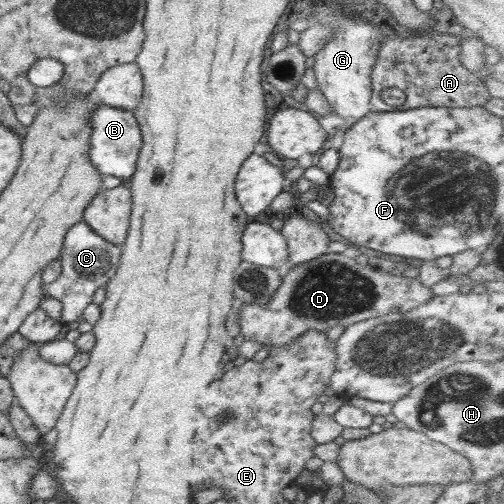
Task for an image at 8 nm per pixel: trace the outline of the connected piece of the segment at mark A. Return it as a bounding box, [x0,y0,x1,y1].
[370,31,491,111]

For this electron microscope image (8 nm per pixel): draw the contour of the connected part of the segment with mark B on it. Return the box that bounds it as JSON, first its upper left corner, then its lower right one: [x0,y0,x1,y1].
[88,100,142,183]

